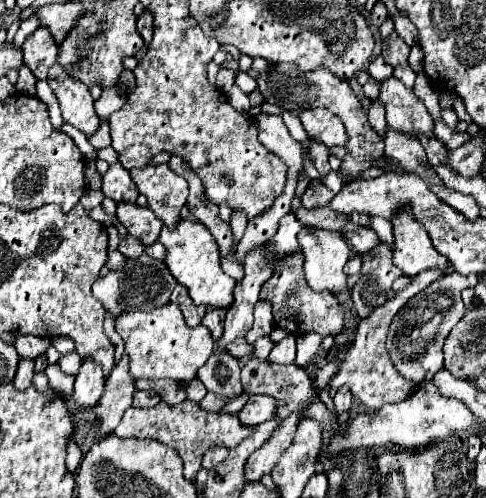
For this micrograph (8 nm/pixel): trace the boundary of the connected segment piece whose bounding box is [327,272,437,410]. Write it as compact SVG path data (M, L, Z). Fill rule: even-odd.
M423 272L417 280L413 280L405 290L397 292L395 298L387 300L383 306L379 306L367 320L361 320L359 328L357 328L357 336L355 342L351 344L351 348L347 350L347 358L341 362L339 370L335 372L335 376L329 380L327 390L333 394L339 388L347 386L349 392L353 396L357 396L367 408L371 410L379 410L385 404L397 404L401 400L405 400L407 396L411 396L415 392L413 384L409 384L409 380L405 380L401 374L397 374L397 370L393 368L393 362L389 358L389 352L385 348L385 340L387 340L387 332L389 332L389 324L391 324L391 316L397 314L397 310L417 292L421 292L425 286L429 286L433 280L437 280L437 272Z

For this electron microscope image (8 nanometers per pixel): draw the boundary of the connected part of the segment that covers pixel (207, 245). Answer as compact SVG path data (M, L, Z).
M181 220L177 230L173 232L163 228L159 242L167 248L165 264L169 272L181 286L189 290L189 298L193 300L195 306L213 306L213 308L225 308L225 310L231 308L235 280L223 272L217 242L213 240L211 232L203 224Z

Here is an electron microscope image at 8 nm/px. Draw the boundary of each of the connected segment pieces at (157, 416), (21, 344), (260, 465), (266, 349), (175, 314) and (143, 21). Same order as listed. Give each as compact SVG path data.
M208 392L199 403L191 402L191 400L183 400L177 406L167 406L163 400L153 406L153 408L127 408L119 426L115 428L115 434L119 438L141 438L141 440L157 440L161 444L167 444L169 448L173 448L181 460L183 460L183 476L185 480L193 482L199 468L201 468L201 456L205 454L207 448L211 448L213 444L225 444L227 448L237 446L237 442L241 442L245 436L249 436L249 428L241 426L239 418L235 414L217 414L227 403L227 400L219 398L219 396Z
M21 336L15 340L17 354L21 358L31 358L31 360L45 354L49 346L51 346L51 340L41 340L39 336Z
M289 416L281 422L281 428L277 428L277 432L273 432L273 436L257 450L249 456L249 460L245 462L245 482L259 482L265 474L271 474L271 470L275 468L277 460L281 458L281 454L289 448L293 432L297 428L299 416Z
M263 336L263 338L259 338L259 340L255 342L255 354L253 354L253 356L255 356L255 358L267 358L273 346L275 346L275 342L273 342L269 336Z
M173 302L149 312L121 312L115 318L115 330L123 338L123 354L129 356L129 374L133 380L191 382L197 378L197 370L213 354L213 340L209 340L209 330L205 326L185 326L181 310Z
M144 11L143 14L137 16L137 29L143 37L144 45L148 46L153 37L153 20L151 14Z

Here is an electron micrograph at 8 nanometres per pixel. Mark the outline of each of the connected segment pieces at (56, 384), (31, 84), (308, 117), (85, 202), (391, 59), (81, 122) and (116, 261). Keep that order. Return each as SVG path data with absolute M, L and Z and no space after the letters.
M57 363L54 365L48 365L45 374L48 377L51 388L62 393L65 405L69 409L69 401L73 395L75 376L61 372Z
M19 66L19 80L15 84L17 92L29 96L29 90L35 90L35 84L37 84L37 78L33 76L33 72L29 72L29 68L25 66Z
M309 108L299 114L299 120L309 136L309 140L321 142L325 146L343 146L347 132L341 120L327 108Z
M87 189L79 202L86 210L91 211L93 208L100 205L103 199L104 194L101 190Z
M393 32L387 40L383 40L383 52L381 52L381 56L383 56L383 60L387 64L391 64L393 68L397 68L397 66L401 66L401 64L407 62L409 50L411 48L399 38L399 34Z
M59 64L49 70L47 82L59 100L63 120L81 130L87 138L95 136L101 120L93 108L89 90L83 84L77 84L77 80L69 80L69 72L59 68Z
M113 250L113 252L109 252L107 268L109 268L111 272L119 272L121 268L125 268L125 262L127 262L127 258L125 258L119 250Z

